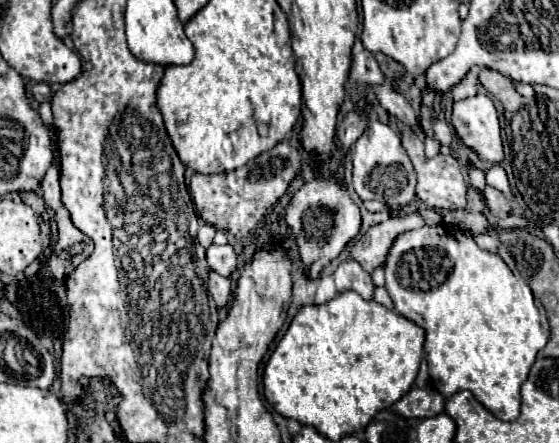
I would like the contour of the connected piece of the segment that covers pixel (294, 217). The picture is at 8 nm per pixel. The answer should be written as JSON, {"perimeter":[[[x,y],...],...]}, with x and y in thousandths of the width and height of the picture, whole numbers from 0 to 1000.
{"perimeter":[[[572,404],[551,409],[504,476],[512,508],[530,535],[537,585],[547,598],[547,616],[555,625],[569,625],[569,616],[608,576],[615,553],[637,535],[644,517],[644,472],[630,458],[619,422],[601,404]]]}

